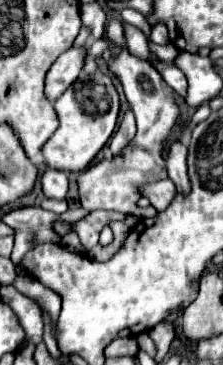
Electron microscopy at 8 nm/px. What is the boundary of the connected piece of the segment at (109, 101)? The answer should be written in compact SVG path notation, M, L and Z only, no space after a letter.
M81 75L57 101L55 111L59 117L59 129L51 135L51 139L43 145L45 163L59 171L79 173L83 171L91 159L99 153L99 149L111 137L117 113L119 113L119 95L109 75Z

